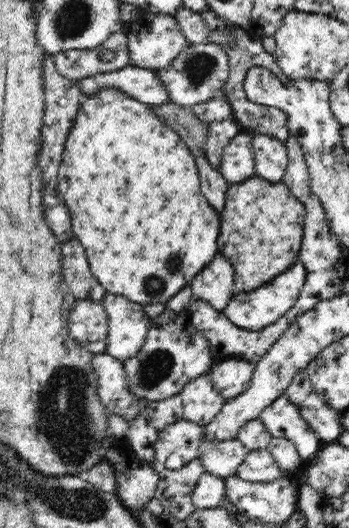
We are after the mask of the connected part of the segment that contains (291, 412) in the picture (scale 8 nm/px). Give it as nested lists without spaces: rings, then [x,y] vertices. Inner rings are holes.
[[[285,394],[267,406],[260,419],[273,437],[291,440],[305,462],[316,456],[325,444]]]

